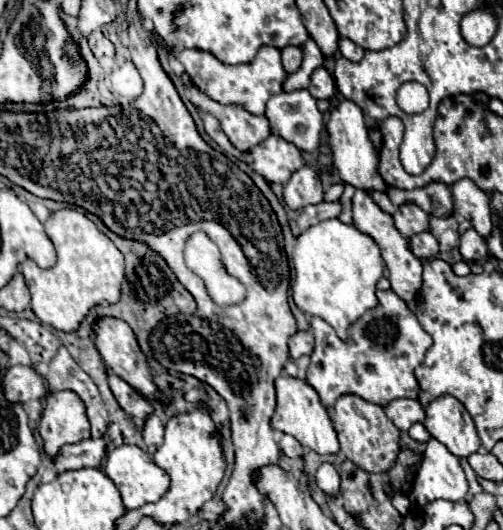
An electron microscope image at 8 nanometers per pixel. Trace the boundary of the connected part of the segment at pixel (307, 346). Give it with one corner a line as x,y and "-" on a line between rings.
298,331
294,337
290,337
290,355
292,359
298,359
302,355
310,355
314,349
314,337
310,331

